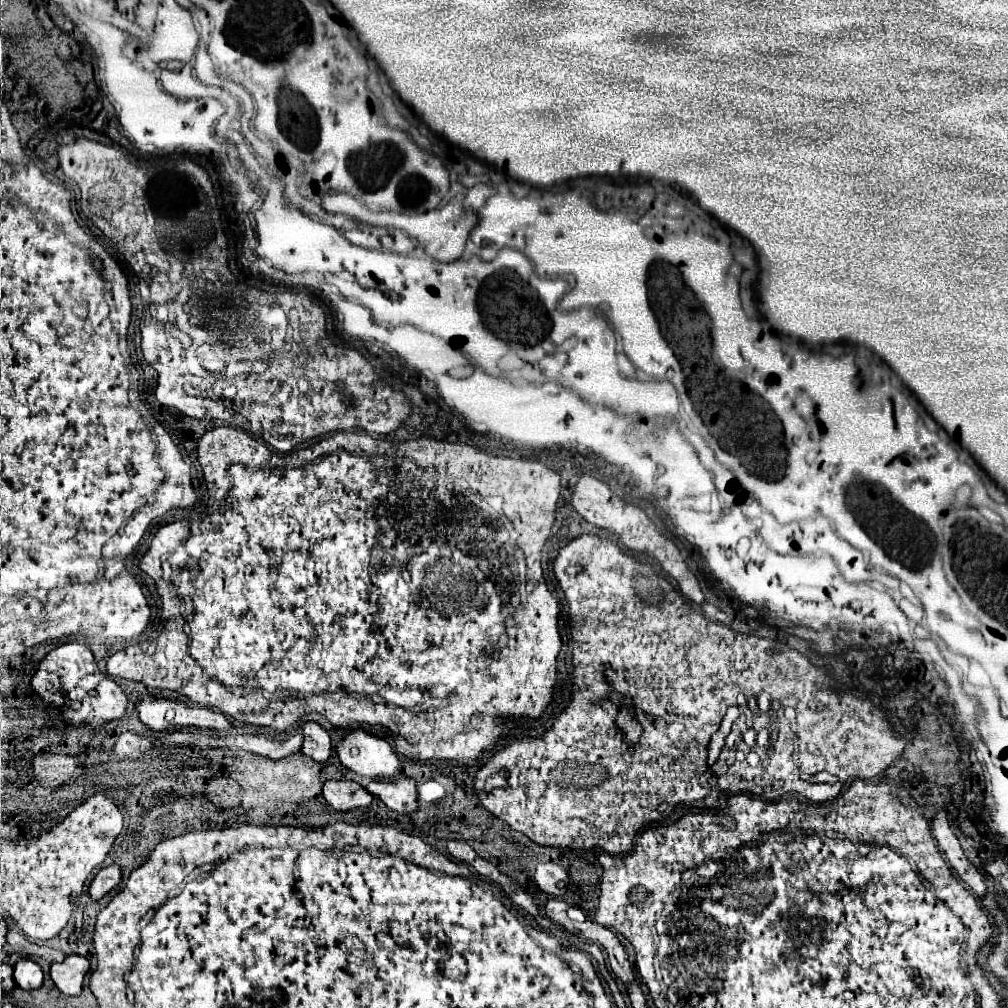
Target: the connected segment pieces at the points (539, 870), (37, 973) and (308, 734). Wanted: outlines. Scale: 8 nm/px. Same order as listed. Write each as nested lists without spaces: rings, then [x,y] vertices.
[[[540,863],[536,867],[534,881],[540,887],[540,891],[544,891],[548,895],[554,895],[554,897],[566,893],[568,883],[570,883],[568,873],[562,867],[554,865],[554,863]]]
[[[20,959],[14,965],[14,981],[16,981],[16,987],[32,991],[32,989],[40,989],[42,987],[44,975],[42,975],[42,969],[40,969],[40,965],[36,961]]]
[[[308,721],[304,725],[304,743],[302,743],[302,753],[314,761],[328,761],[332,753],[330,737],[328,733],[314,721]]]

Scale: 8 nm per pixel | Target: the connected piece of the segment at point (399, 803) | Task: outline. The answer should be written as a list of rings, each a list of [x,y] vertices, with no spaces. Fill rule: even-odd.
[[[414,779],[370,781],[366,789],[392,811],[398,811],[402,815],[412,815],[418,811],[418,791]]]

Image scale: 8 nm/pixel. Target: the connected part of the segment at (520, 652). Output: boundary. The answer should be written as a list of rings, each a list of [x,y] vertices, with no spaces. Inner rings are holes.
[[[228,425],[214,427],[214,429],[206,431],[206,433],[200,437],[200,441],[198,441],[198,457],[200,457],[200,467],[204,469],[202,473],[206,475],[204,479],[206,479],[208,493],[210,493],[210,515],[204,517],[204,519],[198,523],[198,527],[190,533],[190,537],[176,549],[176,553],[168,557],[168,563],[170,563],[170,567],[172,567],[172,571],[174,571],[174,573],[172,573],[172,583],[174,583],[174,587],[176,587],[176,591],[178,591],[178,597],[180,597],[180,599],[184,601],[184,605],[186,605],[186,623],[190,625],[190,635],[188,635],[187,638],[187,635],[183,632],[184,618],[182,616],[176,616],[172,620],[167,621],[167,624],[163,627],[156,641],[144,641],[144,643],[138,643],[138,645],[130,645],[130,647],[126,647],[124,651],[114,653],[114,655],[108,659],[108,663],[106,663],[106,671],[108,671],[110,677],[130,679],[130,681],[142,683],[142,685],[148,687],[148,689],[162,689],[162,691],[168,689],[168,691],[176,691],[182,695],[186,695],[193,703],[194,697],[190,697],[190,691],[184,691],[184,693],[182,693],[182,685],[176,687],[178,677],[208,677],[208,675],[210,675],[212,679],[210,679],[210,691],[208,691],[208,709],[210,709],[211,695],[211,708],[220,711],[220,713],[224,713],[226,717],[234,719],[234,721],[238,721],[238,723],[260,725],[260,727],[266,727],[266,723],[268,723],[268,727],[270,727],[270,713],[274,713],[274,703],[276,703],[276,699],[278,699],[278,697],[290,695],[290,697],[296,697],[296,703],[294,703],[294,709],[296,709],[296,711],[294,711],[294,721],[298,721],[298,719],[300,719],[302,715],[306,715],[306,713],[318,711],[318,713],[322,713],[334,727],[340,727],[340,729],[350,729],[350,727],[354,727],[354,725],[366,722],[370,725],[381,723],[382,727],[386,729],[384,737],[388,737],[388,739],[394,741],[394,751],[396,751],[398,755],[404,755],[404,757],[412,759],[412,761],[434,760],[450,761],[450,763],[474,761],[474,759],[478,759],[478,755],[480,755],[482,751],[486,751],[488,747],[492,747],[492,745],[500,739],[506,721],[510,721],[510,719],[514,719],[514,717],[524,717],[524,715],[526,715],[528,719],[538,719],[538,717],[546,711],[546,707],[552,705],[552,701],[554,701],[554,689],[558,687],[558,667],[556,667],[556,661],[558,661],[558,653],[560,653],[560,649],[562,649],[562,639],[560,639],[558,629],[560,607],[557,599],[550,592],[546,584],[540,557],[542,557],[544,543],[546,543],[548,537],[550,537],[550,529],[552,529],[552,525],[554,525],[553,520],[558,501],[550,501],[550,493],[560,493],[560,489],[562,489],[562,487],[560,487],[560,475],[558,475],[556,471],[552,471],[552,469],[546,467],[546,477],[542,477],[542,481],[546,481],[546,485],[538,485],[538,461],[534,461],[534,489],[526,489],[526,477],[522,477],[522,485],[510,485],[510,501],[506,501],[506,493],[502,493],[502,505],[504,505],[506,517],[502,517],[502,521],[498,521],[498,517],[490,517],[490,513],[486,513],[486,501],[482,501],[482,497],[474,497],[474,493],[470,493],[470,489],[466,489],[466,453],[470,453],[470,445],[464,445],[464,443],[448,443],[448,441],[440,441],[440,439],[436,439],[436,437],[430,437],[430,435],[420,435],[420,437],[412,437],[412,439],[406,439],[406,441],[388,441],[388,439],[384,439],[384,437],[380,437],[378,441],[370,441],[370,445],[378,445],[378,449],[376,449],[376,451],[370,451],[370,453],[382,453],[382,457],[386,457],[386,465],[390,465],[390,489],[386,489],[386,497],[374,497],[374,465],[370,465],[370,461],[366,461],[366,457],[362,457],[362,453],[354,453],[354,447],[352,447],[352,449],[350,449],[350,447],[348,447],[348,449],[336,447],[334,441],[338,441],[338,445],[340,445],[342,441],[350,443],[350,433],[336,433],[336,435],[332,435],[330,439],[322,439],[322,441],[316,443],[314,447],[308,447],[306,459],[304,459],[304,457],[298,459],[298,457],[294,457],[294,453],[278,453],[278,451],[272,451],[270,447],[266,447],[264,443],[252,439],[252,437],[246,435],[244,431],[234,429],[234,427],[228,427]],[[448,539],[450,539],[450,541],[456,539],[456,551],[462,551],[462,553],[458,553],[458,557],[454,557],[454,553],[450,553],[450,557],[442,557],[442,553],[438,555],[438,547],[444,545],[444,543],[448,543]],[[506,631],[508,631],[508,639],[506,639],[506,643],[502,645],[502,655],[500,655],[498,649],[494,649],[494,645],[500,643],[500,639],[506,635]],[[490,657],[492,657],[492,659],[498,659],[498,657],[500,657],[500,659],[494,661],[494,663],[490,665],[490,675],[487,677],[484,675],[488,673]],[[336,691],[344,691],[344,693],[348,693],[348,695],[341,698],[339,701],[333,701],[326,696],[328,693],[336,693]],[[426,699],[435,699],[435,701],[429,703],[429,707],[422,707],[420,703],[424,703]]]

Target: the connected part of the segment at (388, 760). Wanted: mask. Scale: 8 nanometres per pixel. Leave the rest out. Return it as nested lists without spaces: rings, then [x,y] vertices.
[[[362,729],[352,731],[336,745],[342,765],[370,779],[386,779],[400,771],[400,759],[392,747]]]

